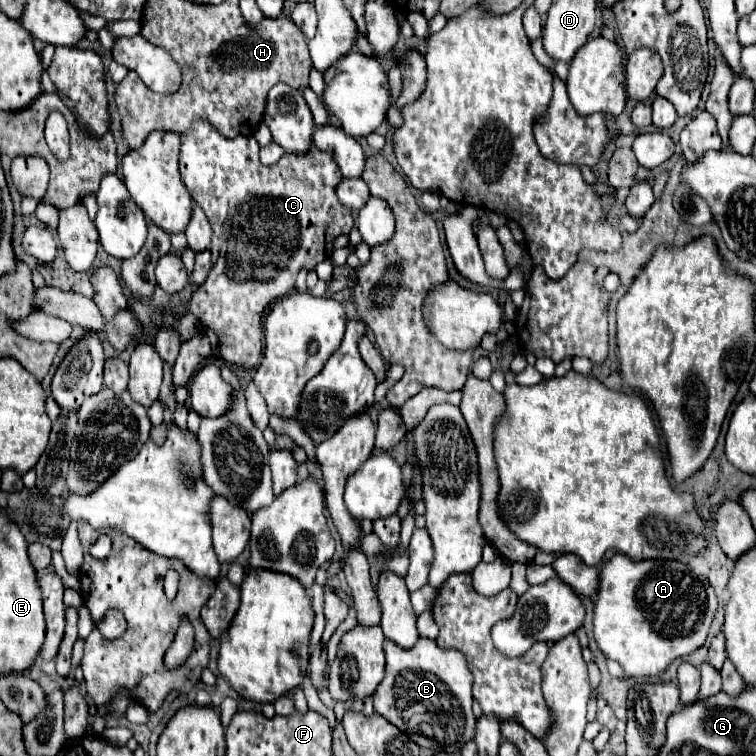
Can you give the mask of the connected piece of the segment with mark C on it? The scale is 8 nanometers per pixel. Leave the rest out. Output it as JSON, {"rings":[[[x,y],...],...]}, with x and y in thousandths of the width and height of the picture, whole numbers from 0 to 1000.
{"rings":[[[257,159],[254,161],[254,169],[241,175],[238,177],[238,230],[241,230],[241,241],[243,246],[249,249],[254,265],[259,267],[259,272],[265,272],[283,304],[280,310],[280,357],[275,362],[275,370],[262,378],[259,386],[254,386],[254,394],[246,405],[246,410],[251,410],[254,415],[262,418],[265,423],[265,431],[267,431],[267,439],[278,447],[280,452],[280,460],[283,466],[310,489],[315,492],[333,492],[344,476],[347,476],[347,466],[349,466],[349,437],[347,437],[347,415],[349,410],[376,394],[378,389],[384,389],[389,384],[389,373],[392,373],[392,365],[399,354],[405,354],[407,360],[418,354],[421,347],[431,344],[434,341],[434,331],[439,333],[439,320],[444,312],[450,310],[458,310],[468,302],[468,286],[466,286],[466,278],[460,278],[455,270],[450,270],[447,259],[444,259],[444,246],[447,241],[452,238],[452,230],[447,225],[447,217],[437,209],[437,204],[421,198],[421,196],[413,196],[407,204],[376,204],[362,220],[347,220],[347,214],[341,212],[341,188],[336,180],[315,180],[310,185],[302,185],[302,183],[294,183],[294,177],[288,177],[288,172],[275,161],[275,159]]]}

